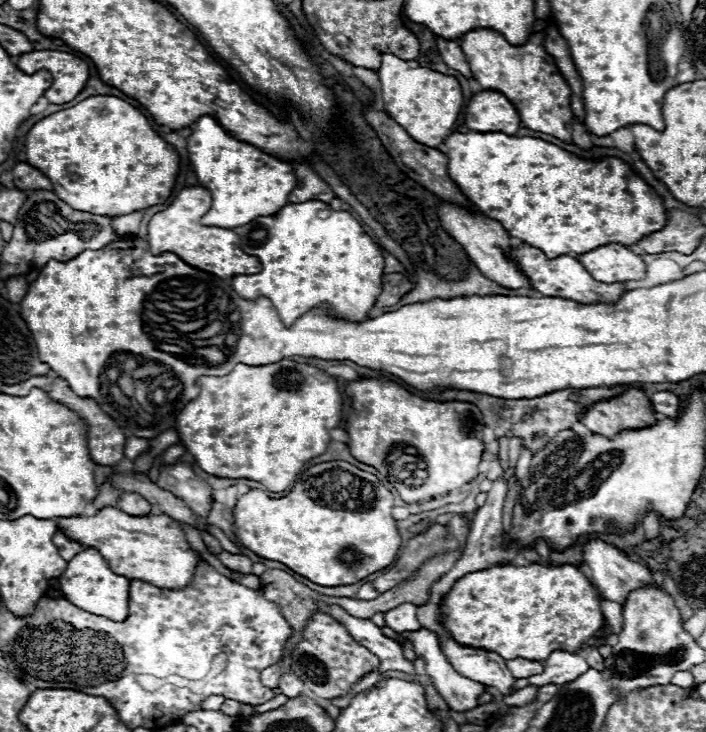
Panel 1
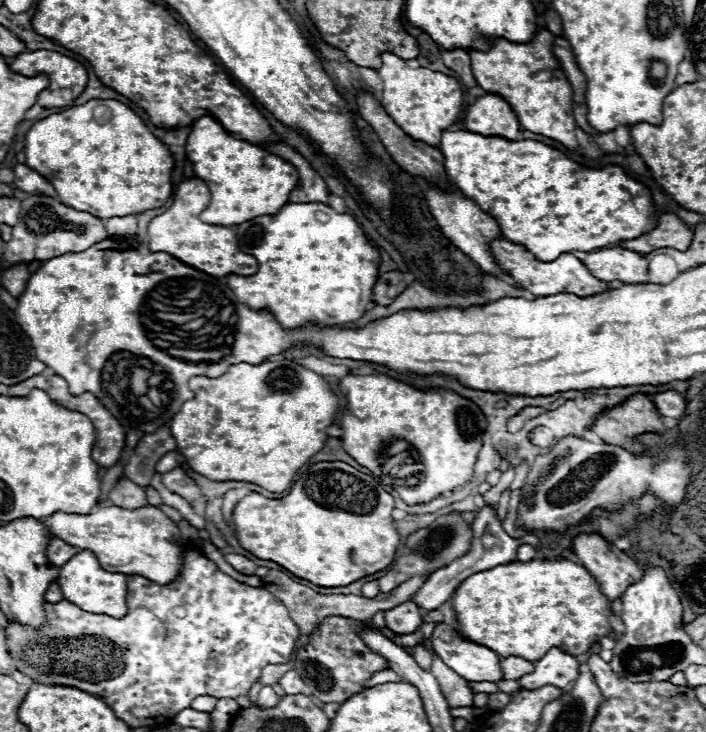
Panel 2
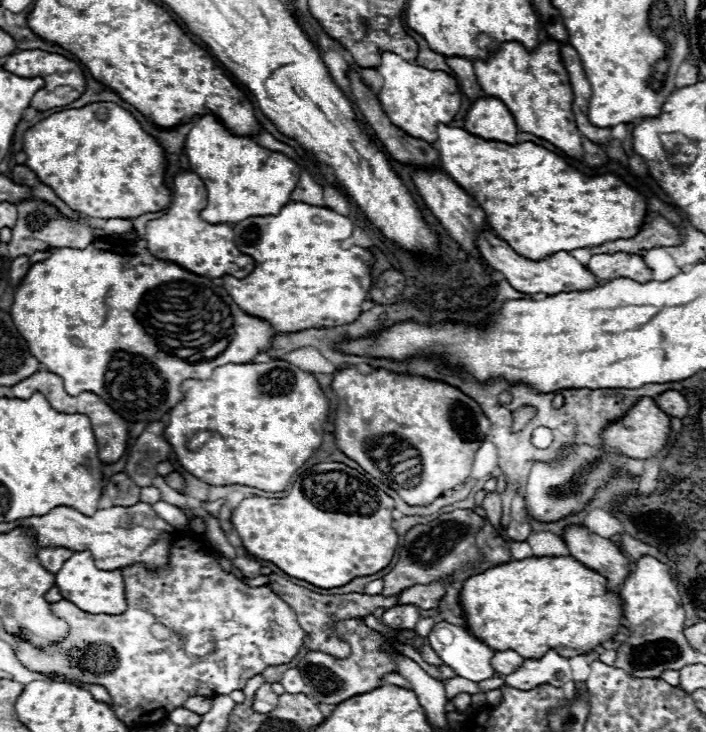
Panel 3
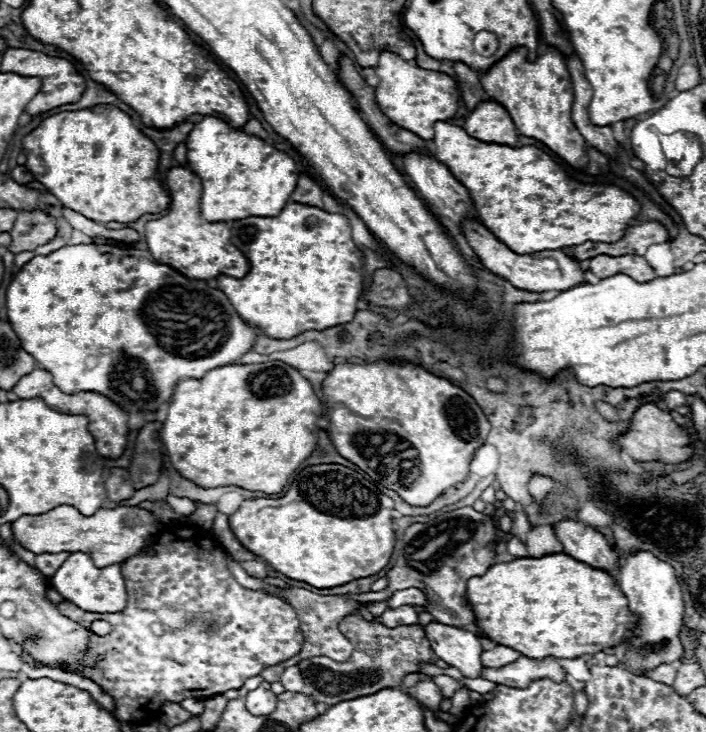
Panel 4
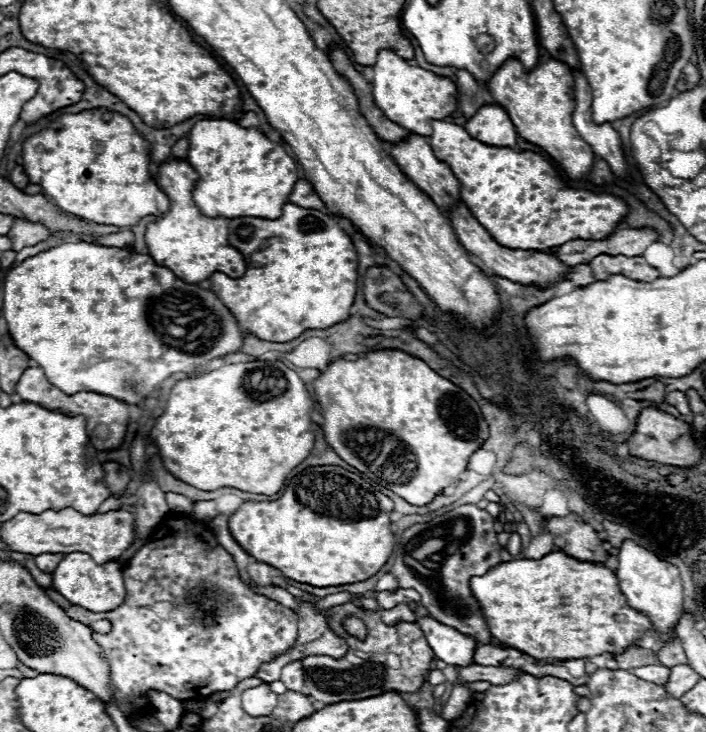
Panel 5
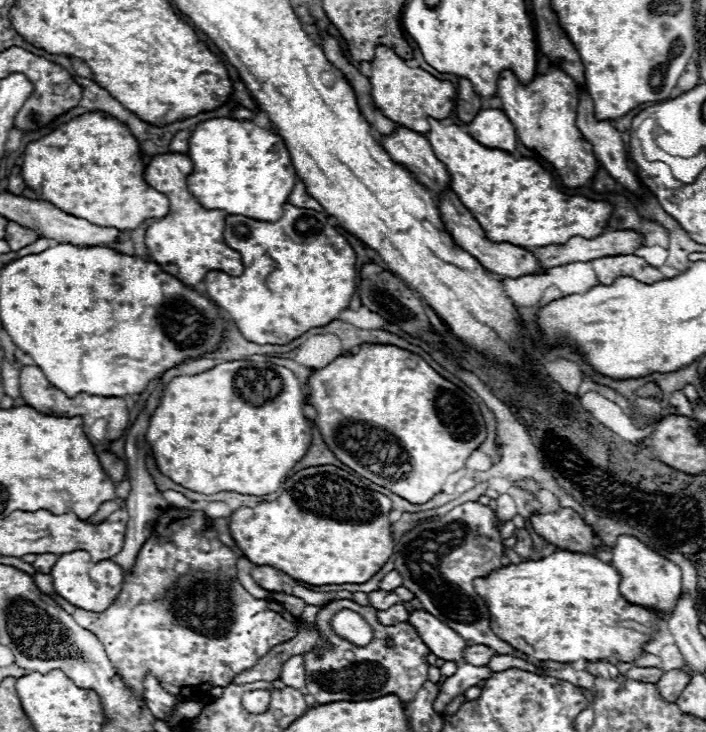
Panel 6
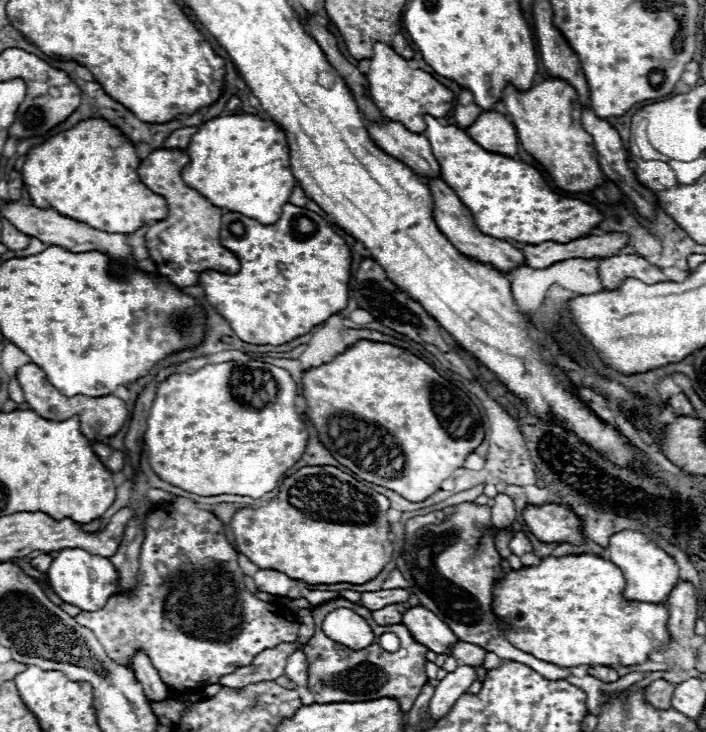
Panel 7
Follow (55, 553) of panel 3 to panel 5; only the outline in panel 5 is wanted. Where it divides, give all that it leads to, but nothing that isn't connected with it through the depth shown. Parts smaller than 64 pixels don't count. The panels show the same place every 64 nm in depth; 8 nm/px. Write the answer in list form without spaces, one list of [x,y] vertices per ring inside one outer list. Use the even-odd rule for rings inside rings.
[[[40,554],[34,562],[42,572],[52,574],[52,570],[56,570],[56,566],[60,564],[60,558],[64,558],[64,554]]]

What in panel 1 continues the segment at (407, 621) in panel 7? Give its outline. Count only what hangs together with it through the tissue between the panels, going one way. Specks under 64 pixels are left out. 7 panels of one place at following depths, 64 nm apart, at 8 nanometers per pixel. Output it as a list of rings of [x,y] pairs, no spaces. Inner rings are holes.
[[[440,636],[440,646],[442,646],[446,658],[452,662],[452,666],[466,678],[472,678],[486,686],[498,688],[502,696],[514,694],[512,686],[514,686],[516,678],[506,668],[504,658],[500,658],[498,654],[482,650],[482,648],[462,646],[462,644],[458,644],[454,640],[446,640],[442,636]]]

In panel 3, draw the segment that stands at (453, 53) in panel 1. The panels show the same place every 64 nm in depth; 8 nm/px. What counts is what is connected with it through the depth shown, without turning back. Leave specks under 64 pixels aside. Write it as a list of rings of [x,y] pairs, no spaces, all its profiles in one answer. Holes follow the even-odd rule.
[[[452,56],[452,58],[446,58],[446,64],[452,68],[452,72],[456,74],[456,80],[462,88],[462,92],[470,98],[476,98],[478,92],[480,92],[480,86],[476,82],[476,76],[474,76],[474,68],[472,68],[472,62],[468,58],[460,58],[460,56]]]

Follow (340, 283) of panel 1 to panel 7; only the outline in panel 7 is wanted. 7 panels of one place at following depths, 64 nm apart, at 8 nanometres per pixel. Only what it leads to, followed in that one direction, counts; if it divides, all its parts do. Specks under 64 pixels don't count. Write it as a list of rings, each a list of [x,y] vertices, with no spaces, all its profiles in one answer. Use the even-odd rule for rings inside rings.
[[[288,202],[276,224],[262,224],[238,212],[224,212],[220,242],[238,256],[240,272],[236,276],[226,276],[216,270],[206,270],[200,274],[198,282],[204,288],[210,306],[230,322],[240,340],[248,344],[286,344],[346,308],[352,252],[344,238],[338,236],[332,230],[332,224],[320,214]]]

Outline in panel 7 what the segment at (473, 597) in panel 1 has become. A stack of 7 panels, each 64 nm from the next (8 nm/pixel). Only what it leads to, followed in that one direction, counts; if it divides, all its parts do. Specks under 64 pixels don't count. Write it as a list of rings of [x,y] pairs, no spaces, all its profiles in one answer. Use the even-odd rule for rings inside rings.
[[[566,554],[566,556],[548,556],[542,558],[542,562],[538,566],[524,566],[520,570],[510,570],[500,582],[496,582],[496,586],[492,588],[492,610],[506,618],[510,622],[510,630],[506,632],[506,640],[516,646],[522,652],[532,654],[534,658],[540,658],[544,662],[552,662],[556,666],[564,666],[564,668],[572,668],[572,666],[580,666],[580,664],[590,664],[590,666],[612,666],[612,668],[620,668],[620,666],[632,666],[632,664],[640,664],[650,656],[650,650],[654,648],[662,648],[664,640],[672,638],[666,630],[666,622],[668,622],[668,610],[662,604],[644,604],[644,602],[630,602],[624,600],[622,596],[624,590],[624,576],[618,570],[618,566],[614,566],[610,560],[602,560],[600,556],[592,556],[592,554]]]

